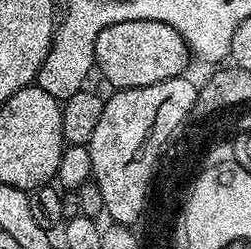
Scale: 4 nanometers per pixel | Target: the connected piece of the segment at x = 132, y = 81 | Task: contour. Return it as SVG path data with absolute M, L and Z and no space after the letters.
M127 20L123 24L111 24L99 32L93 45L93 61L96 69L110 82L110 87L130 90L147 84L159 84L163 80L180 78L191 63L189 47L167 24L155 20Z

